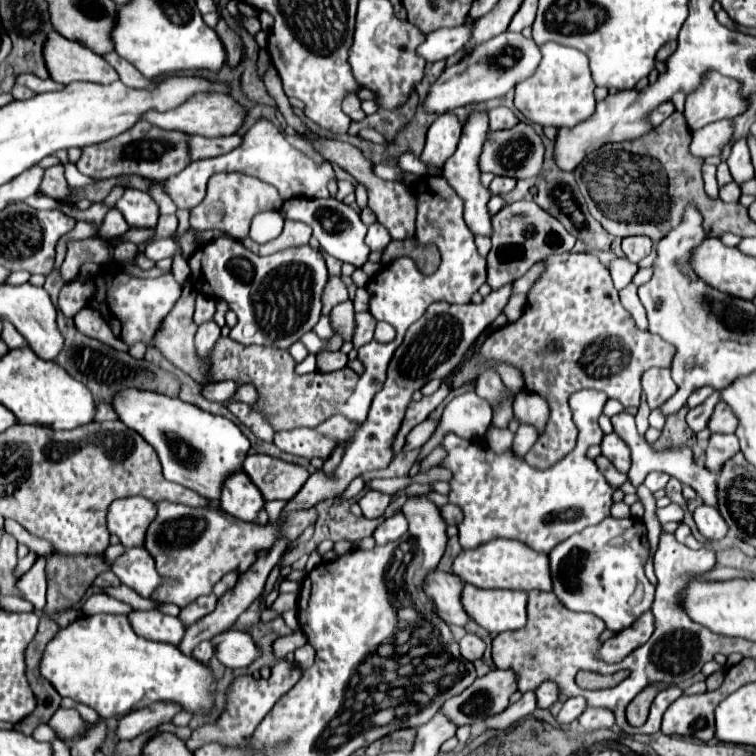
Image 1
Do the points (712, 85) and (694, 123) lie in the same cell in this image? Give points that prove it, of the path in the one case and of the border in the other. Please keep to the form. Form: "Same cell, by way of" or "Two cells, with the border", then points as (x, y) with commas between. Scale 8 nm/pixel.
Same cell, by way of (702, 104)

